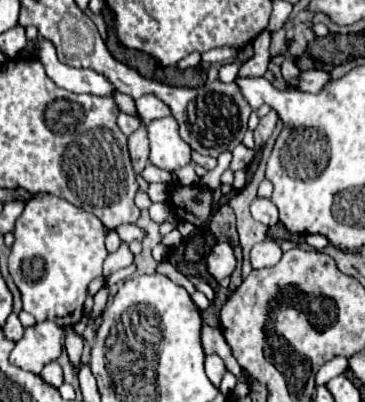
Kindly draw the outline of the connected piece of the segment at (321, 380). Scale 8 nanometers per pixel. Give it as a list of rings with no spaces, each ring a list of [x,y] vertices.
[[[336,356],[336,358],[328,360],[328,362],[320,368],[320,372],[318,372],[318,376],[316,376],[316,384],[318,384],[318,386],[328,384],[328,380],[332,380],[334,376],[344,374],[346,370],[348,370],[348,358]]]

